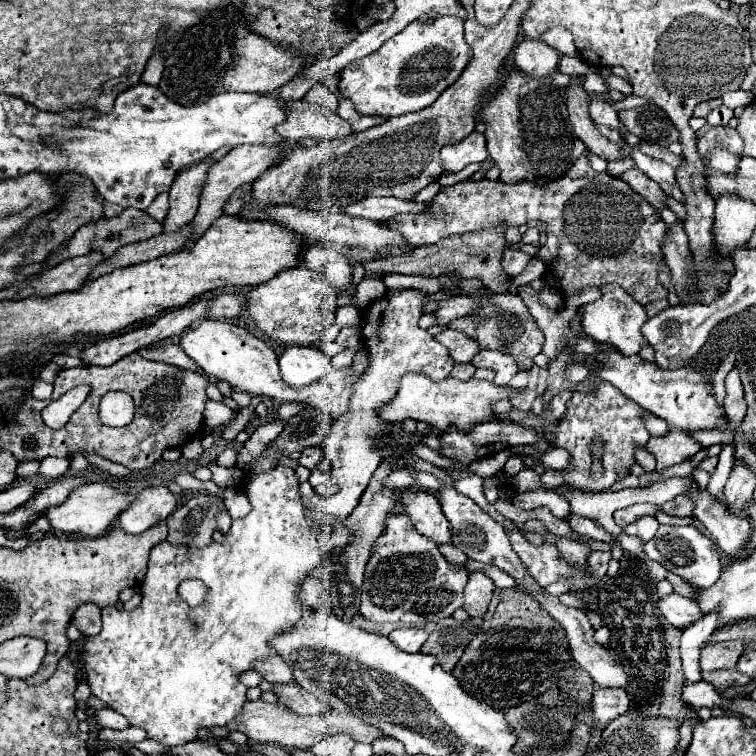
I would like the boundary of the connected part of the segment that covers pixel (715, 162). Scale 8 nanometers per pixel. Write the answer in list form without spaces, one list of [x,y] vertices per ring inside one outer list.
[[[714,150],[710,152],[710,168],[714,170],[722,170],[722,172],[734,172],[736,164],[738,164],[738,156],[730,154],[726,150]]]

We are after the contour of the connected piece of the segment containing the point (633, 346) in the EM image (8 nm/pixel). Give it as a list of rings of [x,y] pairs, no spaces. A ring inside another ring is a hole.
[[[616,282],[600,286],[602,296],[596,302],[590,302],[582,308],[582,326],[588,336],[592,336],[598,342],[610,342],[614,348],[618,348],[624,356],[634,356],[640,352],[640,348],[648,346],[648,340],[644,340],[640,328],[648,322],[646,310],[642,304],[636,304],[636,300],[624,292]]]

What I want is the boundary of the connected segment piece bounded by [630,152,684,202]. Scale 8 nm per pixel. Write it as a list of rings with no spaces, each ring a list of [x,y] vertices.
[[[630,152],[630,156],[632,156],[632,160],[636,162],[636,166],[638,166],[646,176],[650,176],[654,182],[658,182],[668,196],[672,196],[672,198],[678,200],[678,202],[684,202],[684,194],[682,194],[676,178],[674,178],[672,166],[668,166],[668,164],[656,160],[656,158],[650,158],[650,156],[642,154],[642,152]]]

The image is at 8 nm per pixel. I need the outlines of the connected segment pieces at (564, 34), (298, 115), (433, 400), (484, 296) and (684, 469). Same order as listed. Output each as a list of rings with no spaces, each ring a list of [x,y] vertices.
[[[552,26],[548,32],[542,34],[542,40],[546,44],[550,44],[552,48],[556,48],[560,54],[568,54],[568,56],[578,56],[578,50],[574,46],[572,34],[564,28],[564,26]]]
[[[284,100],[284,106],[288,106],[288,116],[282,124],[276,126],[276,132],[288,142],[298,142],[302,138],[332,140],[352,134],[350,124],[320,104],[306,100]]]
[[[404,376],[404,380],[400,382],[400,394],[396,394],[396,400],[392,400],[392,404],[388,404],[388,408],[380,410],[380,416],[384,416],[384,420],[388,422],[402,422],[404,418],[414,418],[418,422],[428,422],[430,426],[438,428],[440,432],[448,430],[450,426],[456,426],[460,430],[470,430],[476,424],[488,422],[494,412],[492,406],[500,400],[512,400],[516,394],[522,394],[524,390],[510,388],[510,386],[496,386],[494,382],[486,382],[486,380],[476,380],[470,378],[468,382],[456,380],[456,378],[448,378],[448,380],[428,380],[426,376]]]
[[[482,288],[478,294],[472,294],[472,296],[482,300],[482,306],[478,308],[478,312],[470,314],[466,318],[458,318],[458,320],[450,322],[448,326],[452,326],[454,330],[462,330],[470,338],[478,340],[482,350],[486,350],[486,348],[488,350],[500,350],[500,352],[514,356],[520,370],[532,368],[534,356],[538,352],[542,352],[544,334],[542,334],[542,330],[538,330],[538,324],[534,322],[532,314],[528,312],[522,298],[518,294],[510,294],[510,292],[500,294],[500,292],[492,292],[488,288]]]
[[[701,449],[694,457],[691,459],[674,465],[670,468],[667,468],[665,470],[665,476],[660,474],[659,477],[653,477],[653,482],[660,482],[662,480],[665,480],[666,478],[674,477],[674,476],[687,476],[692,474],[694,469],[698,466],[702,460],[705,460],[707,458],[707,452],[704,449]]]

